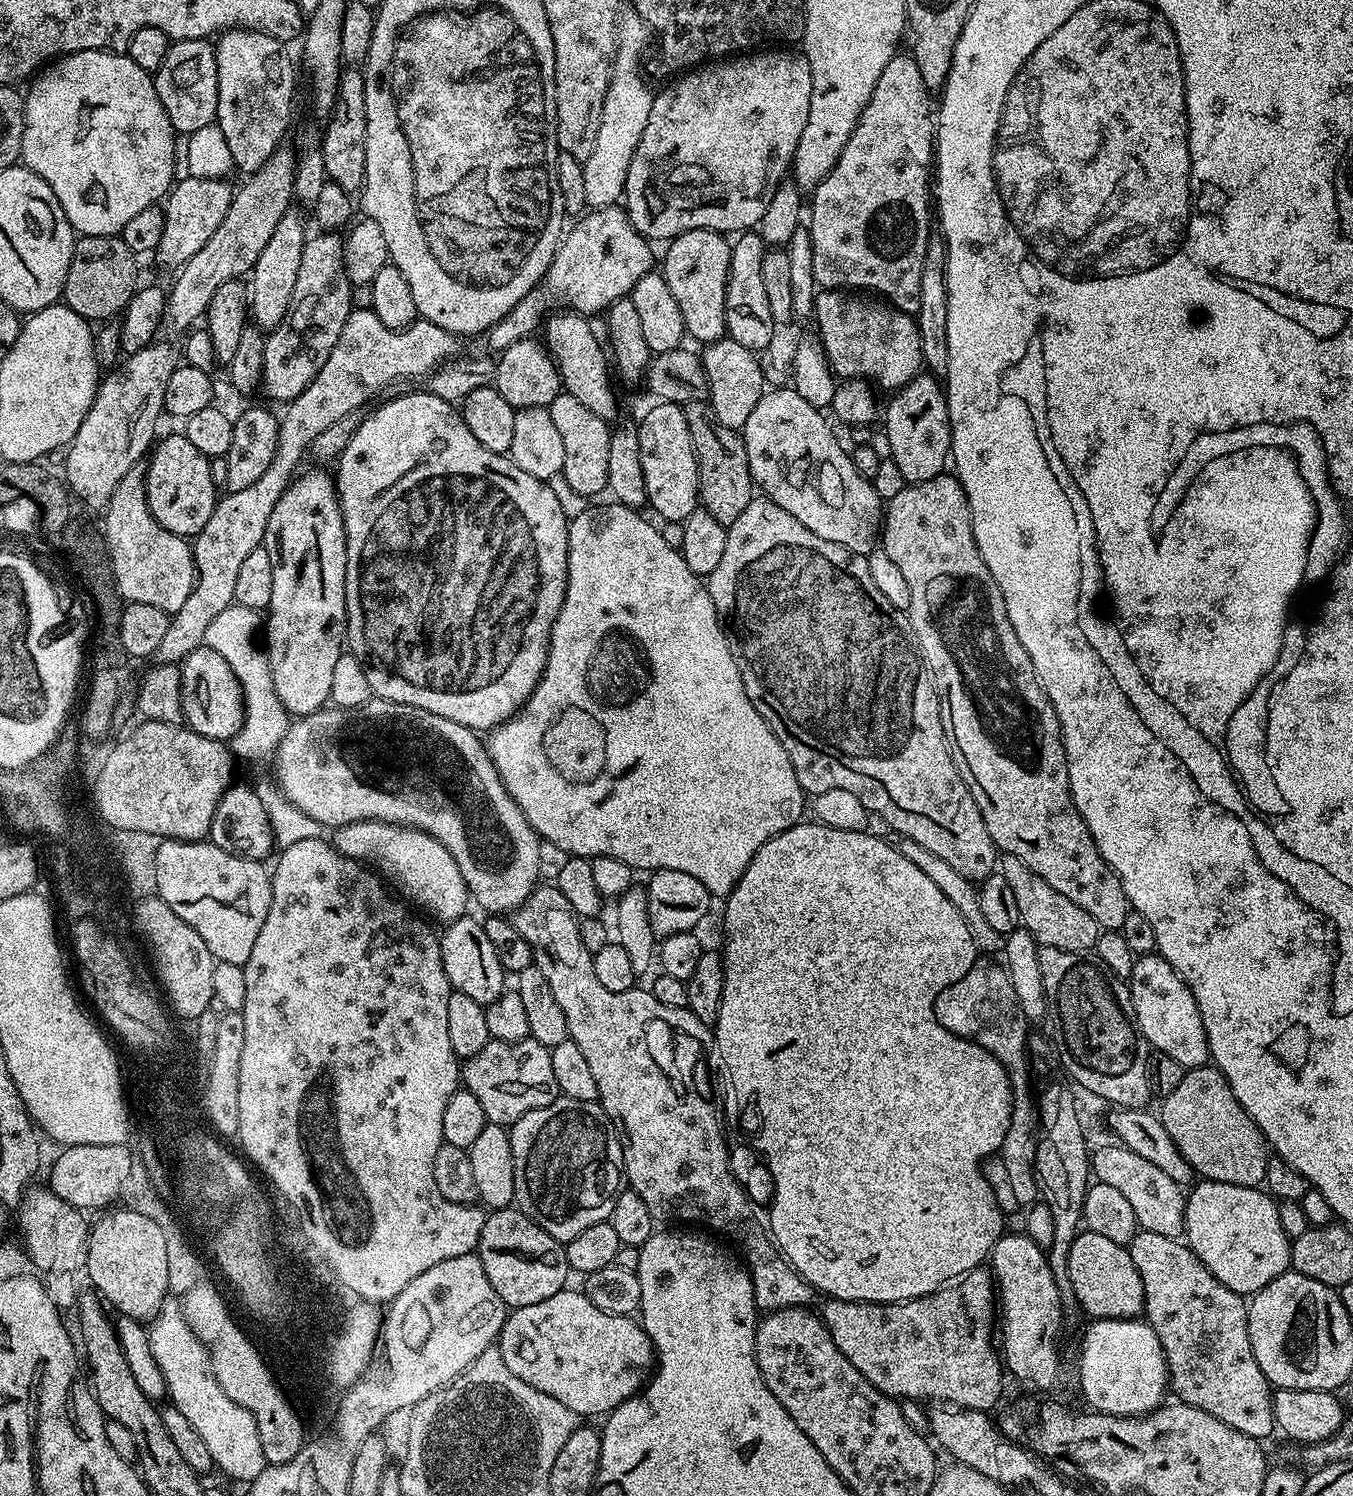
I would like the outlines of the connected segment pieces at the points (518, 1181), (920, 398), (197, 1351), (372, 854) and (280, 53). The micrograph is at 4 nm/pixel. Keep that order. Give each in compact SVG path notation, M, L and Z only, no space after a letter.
M558 1098L550 1102L550 1106L542 1106L542 1110L522 1114L522 1118L511 1125L510 1146L514 1154L515 1207L542 1226L546 1234L567 1242L578 1238L578 1234L589 1226L611 1217L614 1202L622 1191L624 1149L620 1146L616 1129L596 1100Z
M913 382L905 386L905 388L899 389L898 394L888 404L888 409L883 409L882 420L884 416L884 436L888 439L888 452L887 455L890 457L894 466L898 468L898 473L901 474L902 479L908 484L917 484L918 482L926 482L930 478L941 475L945 471L944 463L947 465L950 460L950 453L952 450L952 424L948 421L948 401L946 399L946 392L943 387L940 388L936 384L920 384L921 382Z
M179 1307L161 1308L160 1315L151 1321L148 1337L150 1350L154 1350L154 1359L158 1361L158 1370L162 1370L162 1378L166 1378L170 1404L178 1409L206 1442L215 1467L221 1468L232 1480L256 1480L266 1467L262 1442L258 1442L256 1420L250 1410L226 1398L222 1386L218 1386L208 1347L196 1337L183 1311Z
M359 820L335 829L334 836L336 849L342 855L375 866L382 873L383 879L409 905L417 904L412 906L425 917L433 916L428 918L451 922L459 920L469 911L468 887L462 878L462 870L458 870L458 862L454 862L450 850L446 850L442 842L421 828L404 828L400 824L383 824L377 820Z
M229 28L215 41L218 66L218 110L215 123L230 146L233 165L244 174L257 172L281 147L277 132L284 136L292 120L292 99L296 96L296 72L284 53L285 45L270 34L249 28Z

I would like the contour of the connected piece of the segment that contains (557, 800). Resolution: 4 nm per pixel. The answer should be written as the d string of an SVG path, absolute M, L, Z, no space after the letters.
M609 502L609 504L600 504L597 508L596 505L590 506L582 514L578 514L578 518L570 521L568 525L568 581L566 582L566 594L562 602L562 610L558 610L558 618L554 622L552 633L550 634L546 666L542 670L538 686L534 686L530 698L522 705L519 712L515 716L511 716L504 724L498 725L497 728L493 728L487 733L486 747L494 766L498 770L498 774L502 778L502 782L506 786L506 790L510 794L510 798L514 798L514 802L522 810L522 814L530 822L530 826L535 830L537 836L553 843L555 847L561 847L562 850L568 852L569 856L587 856L589 858L593 856L609 856L610 858L618 858L618 862L626 862L626 866L630 866L633 870L640 870L640 868L648 868L647 870L682 870L682 874L690 874L692 877L698 878L698 882L702 882L702 886L706 886L706 890L712 893L713 897L724 898L734 890L734 886L742 878L746 866L750 866L754 854L758 854L758 850L762 850L762 846L766 842L770 842L770 838L774 838L778 834L782 834L787 828L793 828L795 824L801 823L803 816L800 815L804 812L806 793L794 774L794 766L790 762L782 742L778 742L778 738L772 733L770 726L762 718L762 714L758 714L758 710L750 702L750 698L742 686L740 667L736 664L735 658L732 657L732 651L728 645L728 634L725 632L723 624L720 623L720 615L716 612L716 607L710 598L705 581L696 576L694 570L690 570L690 566L686 566L679 547L673 541L671 544L646 517L640 515L644 514L641 514L635 508L627 508L625 504Z

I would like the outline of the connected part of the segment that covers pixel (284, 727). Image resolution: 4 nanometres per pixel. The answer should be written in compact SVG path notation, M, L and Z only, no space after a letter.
M238 603L231 604L206 629L203 647L215 650L226 658L230 670L238 678L244 695L244 725L230 742L230 750L237 759L248 762L268 763L275 757L282 738L288 733L290 717L274 690L274 674L270 674L268 653L256 641L256 631L262 628L262 616L255 608L247 608Z

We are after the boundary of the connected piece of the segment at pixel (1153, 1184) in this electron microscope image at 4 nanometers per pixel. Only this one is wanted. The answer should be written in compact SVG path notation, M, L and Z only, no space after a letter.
M1119 1142L1104 1144L1093 1151L1090 1156L1090 1172L1099 1183L1114 1186L1130 1202L1134 1209L1134 1218L1143 1231L1150 1234L1162 1234L1175 1240L1184 1236L1184 1202L1186 1192L1181 1185L1174 1182L1158 1166L1146 1162L1146 1158L1134 1154L1134 1150L1124 1147Z

